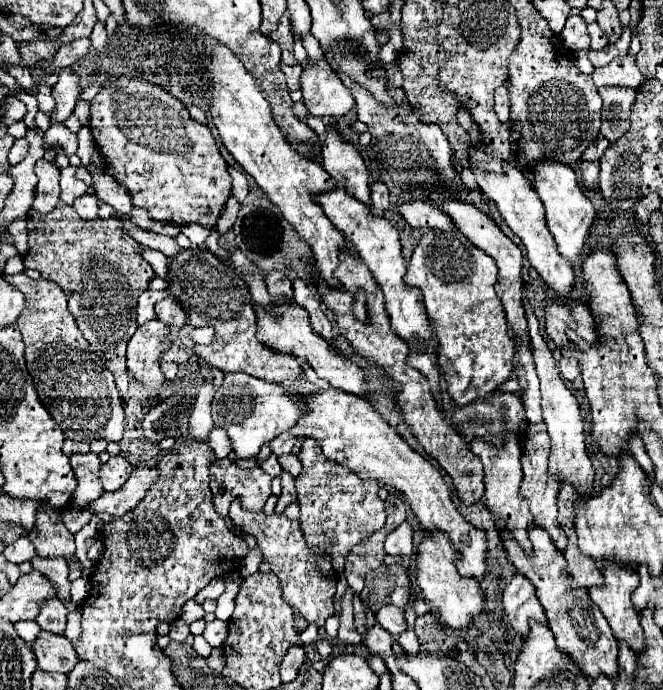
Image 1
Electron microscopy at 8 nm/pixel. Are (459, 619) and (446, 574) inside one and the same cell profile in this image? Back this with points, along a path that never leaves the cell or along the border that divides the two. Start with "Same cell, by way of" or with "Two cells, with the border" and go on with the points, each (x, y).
Same cell, by way of (454, 597)

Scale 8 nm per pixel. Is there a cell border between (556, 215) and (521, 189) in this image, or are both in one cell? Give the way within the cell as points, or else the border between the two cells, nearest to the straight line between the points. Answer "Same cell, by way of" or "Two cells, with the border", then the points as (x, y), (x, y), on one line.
Two cells, with the border (531, 181), (533, 189), (537, 192), (545, 206), (547, 227), (557, 242), (559, 253), (572, 266)

